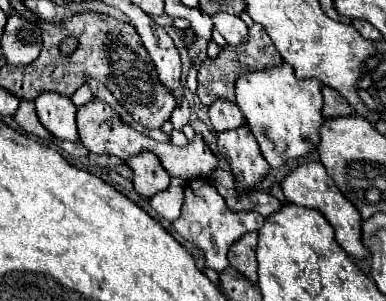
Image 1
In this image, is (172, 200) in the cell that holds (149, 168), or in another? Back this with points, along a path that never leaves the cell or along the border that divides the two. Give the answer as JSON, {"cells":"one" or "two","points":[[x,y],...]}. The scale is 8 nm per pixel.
{"cells":"two","points":[[148,201],[152,197],[154,197],[156,193],[161,193],[162,191],[166,191],[166,189],[169,189],[171,178]]}

